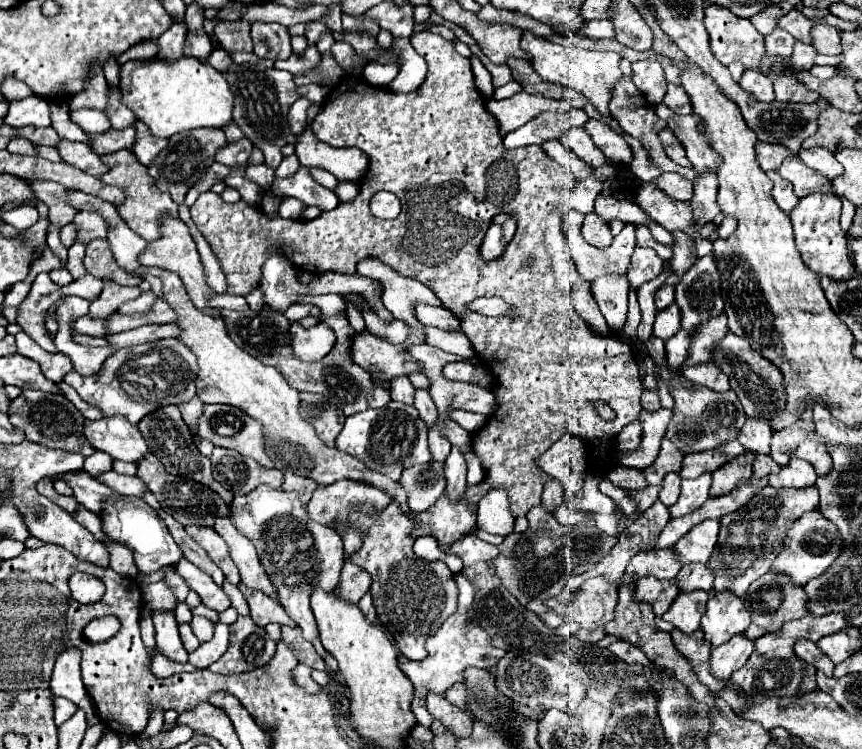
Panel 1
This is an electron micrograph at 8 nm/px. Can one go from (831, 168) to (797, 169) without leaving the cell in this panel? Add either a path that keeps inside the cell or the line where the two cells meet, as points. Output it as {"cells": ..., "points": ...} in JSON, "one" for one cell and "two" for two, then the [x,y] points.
{"cells":"two","points":[[799,154],[800,157],[810,167],[817,169],[818,171],[820,171],[820,173],[823,173],[828,179],[831,180]]}

